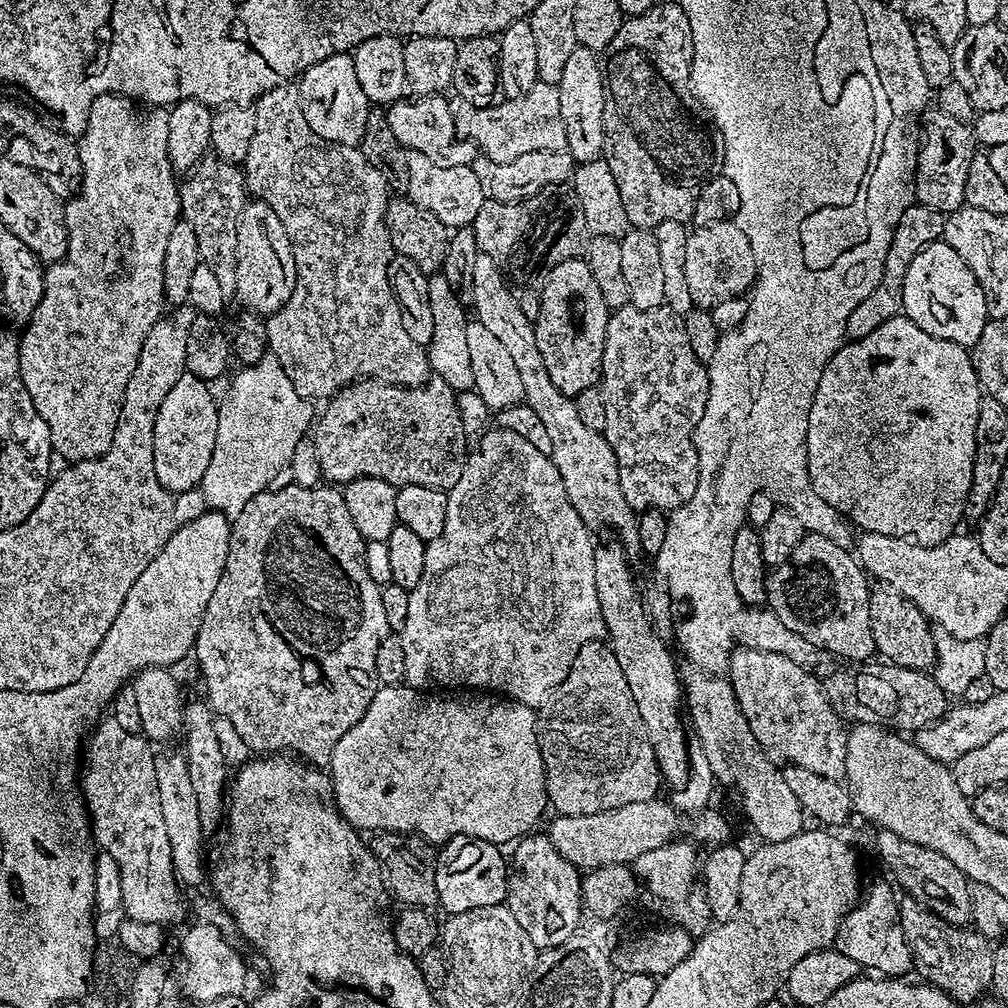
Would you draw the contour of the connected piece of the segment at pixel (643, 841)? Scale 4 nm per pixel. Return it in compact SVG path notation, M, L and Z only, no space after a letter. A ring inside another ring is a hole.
M663 799L632 802L630 806L618 806L614 810L602 810L598 814L553 815L552 825L546 835L554 844L554 850L566 858L577 870L605 868L611 864L631 865L642 854L658 850L677 835L678 813L671 803Z

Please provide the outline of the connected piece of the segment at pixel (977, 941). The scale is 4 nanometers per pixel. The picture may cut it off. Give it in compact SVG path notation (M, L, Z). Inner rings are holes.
M907 894L899 897L900 921L902 922L902 934L912 951L912 963L914 972L921 981L927 982L933 988L942 990L957 1005L975 1005L991 989L994 978L994 948L983 934L977 932L975 927L948 924L942 918L935 916L929 908L923 908L918 901Z

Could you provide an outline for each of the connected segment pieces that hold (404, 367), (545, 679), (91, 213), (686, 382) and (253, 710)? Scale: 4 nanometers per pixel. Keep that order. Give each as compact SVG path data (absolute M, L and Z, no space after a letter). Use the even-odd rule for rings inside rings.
M289 82L274 86L274 90L266 90L254 102L256 109L256 124L254 138L250 141L250 150L246 154L242 165L244 182L247 191L255 199L266 202L274 214L278 214L278 219L282 221L282 226L286 226L286 234L290 238L290 246L294 254L294 266L296 267L296 281L294 282L294 294L283 304L277 312L267 317L268 325L268 352L278 360L282 370L286 372L290 384L298 392L302 399L309 402L327 401L336 395L340 389L348 384L355 384L358 380L381 380L383 384L397 384L403 388L418 388L422 384L427 384L430 379L430 369L428 367L428 354L425 345L414 342L410 334L406 334L406 329L402 327L402 310L398 306L396 296L392 293L392 283L388 277L388 267L393 258L392 243L388 227L384 221L386 206L390 199L390 189L386 178L366 162L366 158L360 153L359 147L351 148L341 144L331 144L328 140L318 138L314 130L310 130L310 122L306 122L306 114L302 114L302 102L300 101L299 83Z
M495 426L489 428L489 432L477 444L475 441L469 451L462 478L458 478L455 486L447 492L446 526L442 526L442 534L438 534L438 538L427 541L426 570L422 570L418 587L409 591L410 607L406 614L406 626L398 634L406 662L404 679L407 687L417 690L487 690L536 710L551 697L566 674L570 674L570 666L574 666L574 658L578 658L582 646L605 635L602 606L598 606L598 586L594 582L597 545L592 544L593 533L582 522L582 518L578 518L578 510L570 506L570 498L566 498L566 486L562 486L562 474L558 474L558 466L554 466L552 457L530 446L530 442L525 442L520 435L510 434L510 430Z
M106 94L99 96L94 106L90 106L86 130L78 137L82 162L82 186L79 194L64 204L64 221L68 235L66 252L63 260L44 268L42 298L20 337L20 377L26 386L26 394L30 394L30 402L34 402L34 410L42 414L42 422L46 422L50 430L53 452L62 454L62 457L69 462L96 460L102 454L106 454L106 450L110 450L114 442L116 423L122 410L122 398L126 394L126 382L130 382L130 374L134 374L134 366L138 366L138 354L142 350L142 342L146 342L146 334L150 334L150 326L154 326L154 322L160 320L166 308L162 262L166 259L166 242L170 238L170 230L174 230L177 220L182 216L180 184L168 157L169 134L168 114L163 107L141 106L127 96Z
M632 304L625 308L617 308L609 315L606 326L606 342L602 350L602 366L598 387L604 393L606 402L606 426L602 435L610 442L610 450L614 450L618 462L618 482L622 482L622 495L626 502L630 502L632 511L639 514L657 508L660 512L667 513L673 508L681 508L690 498L694 498L698 482L698 454L692 441L694 430L706 410L706 398L708 397L708 369L705 361L698 359L694 350L690 350L690 341L686 338L686 326L683 319L677 313L670 311L666 306L651 308L650 310L638 310Z
M291 482L285 484L285 488L276 486L256 494L246 503L242 512L230 520L230 554L226 554L226 566L222 570L222 578L218 578L218 586L210 598L210 606L206 606L206 614L202 614L202 626L198 630L194 657L196 656L196 664L200 667L200 676L204 679L203 695L213 713L217 717L230 720L249 750L256 754L289 752L308 762L328 762L331 761L338 738L342 738L342 734L346 734L350 726L358 723L362 714L366 714L366 706L370 706L372 695L378 687L374 654L378 654L378 645L382 638L386 638L390 633L386 626L386 609L382 607L381 585L372 581L366 570L366 541L358 526L354 526L350 510L346 510L343 491L336 486L307 488Z

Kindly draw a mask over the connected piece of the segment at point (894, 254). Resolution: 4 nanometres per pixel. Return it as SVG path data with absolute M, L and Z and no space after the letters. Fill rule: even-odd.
M915 202L904 211L902 218L898 218L898 226L894 229L894 238L890 242L890 250L886 250L886 262L882 270L880 285L873 290L870 298L858 302L858 306L851 311L850 318L846 321L848 340L866 338L866 334L878 330L878 326L882 326L882 322L901 315L900 291L904 285L906 270L910 270L910 262L914 262L916 255L927 244L932 244L943 237L945 219L945 213L935 212L933 208L927 208Z

